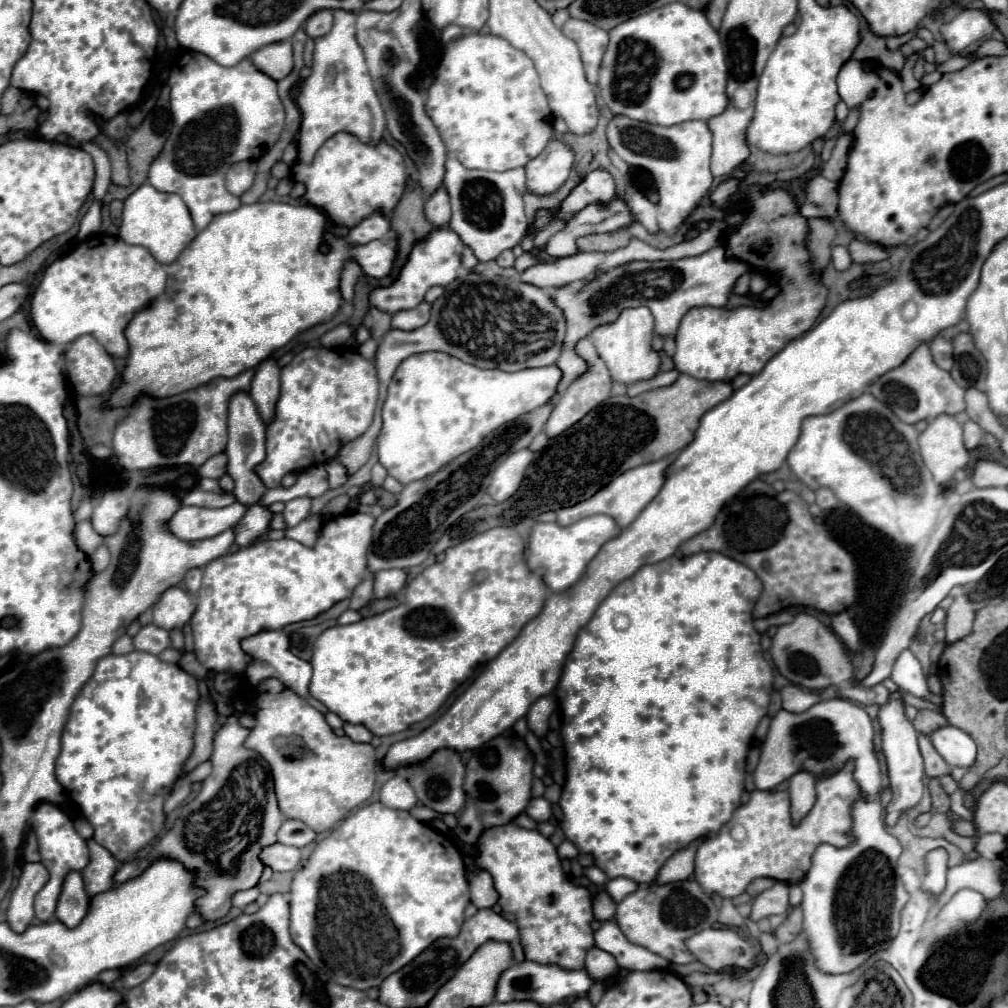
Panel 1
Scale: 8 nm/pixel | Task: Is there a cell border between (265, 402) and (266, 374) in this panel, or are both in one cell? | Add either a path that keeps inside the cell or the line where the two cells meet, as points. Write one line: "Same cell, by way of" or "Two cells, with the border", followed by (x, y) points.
Same cell, by way of (263, 388)

